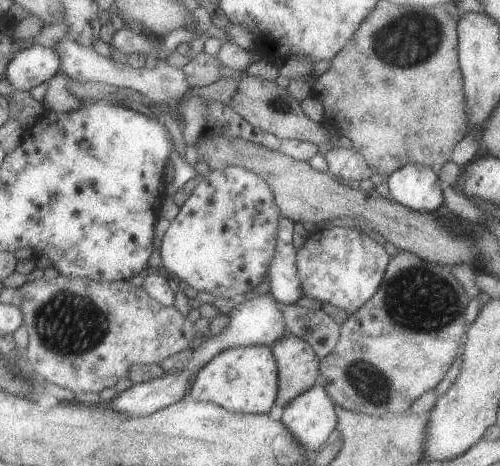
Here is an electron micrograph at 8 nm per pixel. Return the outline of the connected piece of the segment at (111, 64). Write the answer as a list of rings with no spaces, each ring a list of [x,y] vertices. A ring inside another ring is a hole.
[[[67,36],[60,42],[60,54],[62,60],[62,69],[69,73],[73,80],[82,83],[98,82],[113,85],[114,87],[125,87],[139,89],[145,96],[148,96],[154,102],[165,104],[169,100],[178,100],[183,98],[192,88],[183,66],[177,69],[176,65],[163,63],[155,68],[138,69],[130,65],[115,62],[111,57],[101,56],[94,49],[83,46],[78,42],[71,41]]]

